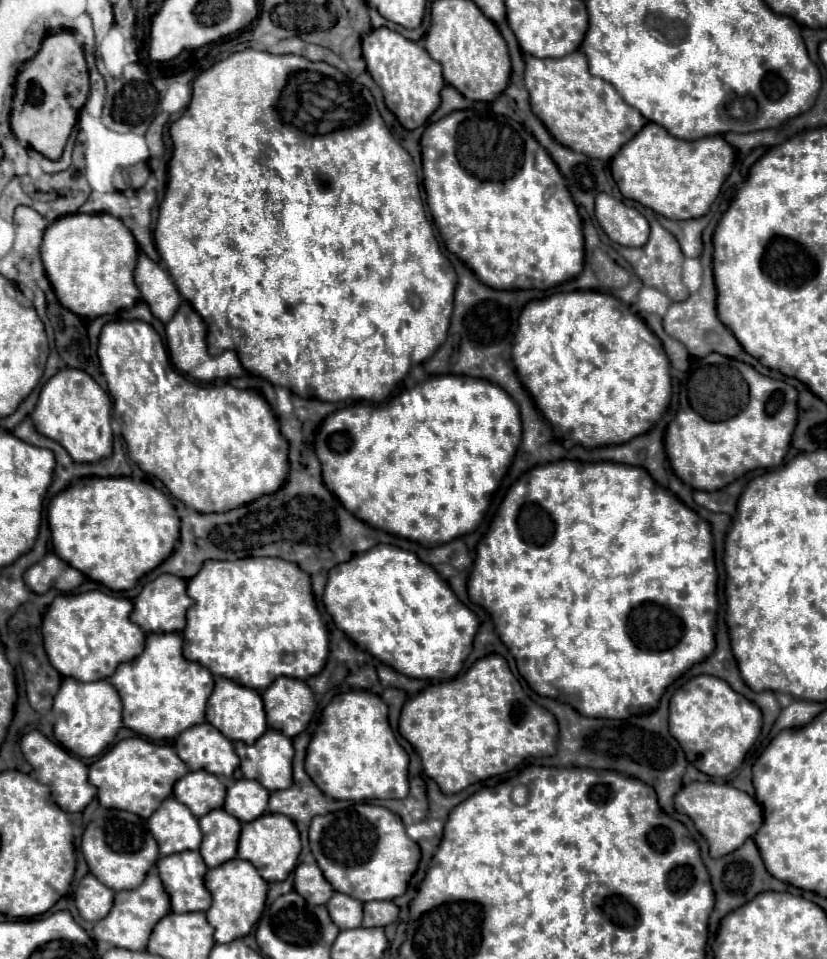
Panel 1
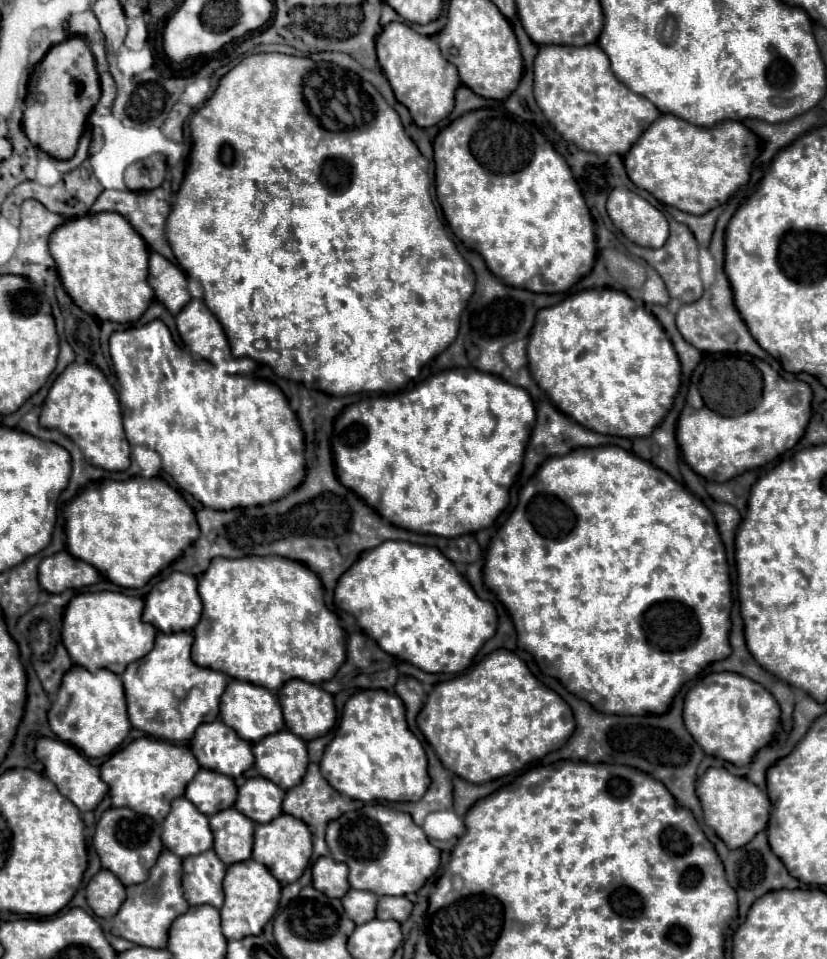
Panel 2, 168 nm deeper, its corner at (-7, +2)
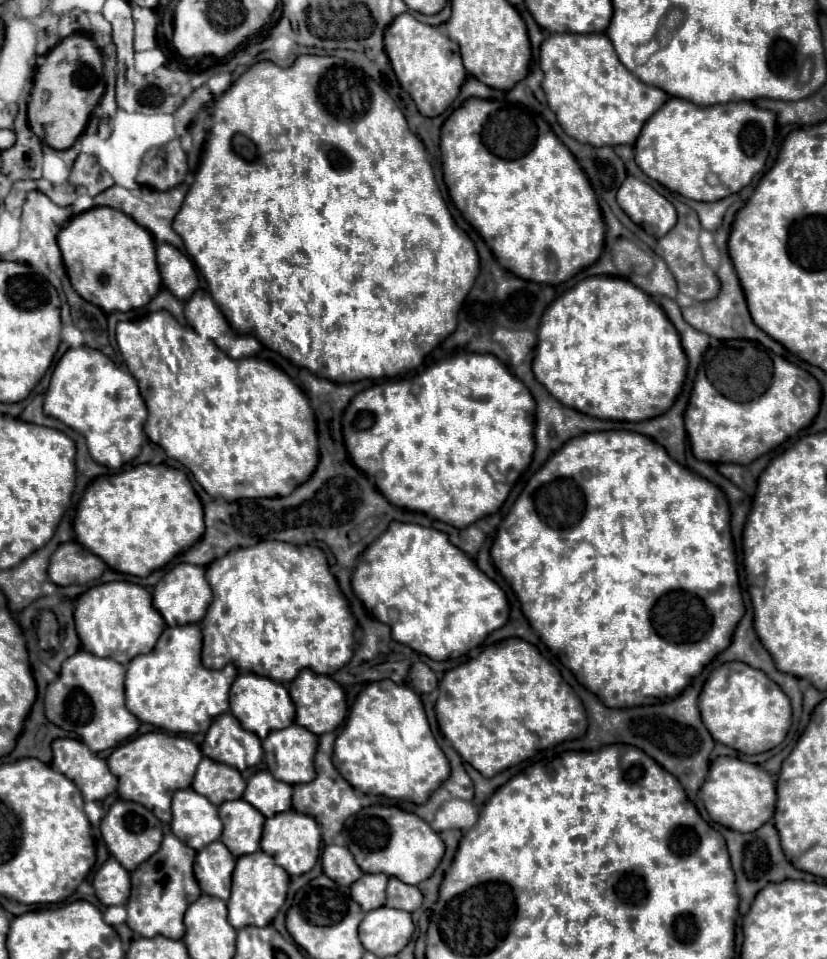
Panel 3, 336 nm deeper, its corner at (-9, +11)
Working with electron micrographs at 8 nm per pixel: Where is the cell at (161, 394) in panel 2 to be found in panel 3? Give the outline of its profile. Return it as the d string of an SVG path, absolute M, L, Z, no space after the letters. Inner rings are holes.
M165 310L139 320L119 322L117 344L129 372L139 382L149 410L145 422L147 438L189 468L207 494L227 502L289 496L299 484L309 480L319 462L315 414L305 392L281 368L255 356L233 360L213 340L203 340L193 328L183 328Z

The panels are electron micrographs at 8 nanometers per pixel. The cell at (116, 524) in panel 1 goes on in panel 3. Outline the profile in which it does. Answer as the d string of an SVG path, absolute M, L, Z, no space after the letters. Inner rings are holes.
M139 464L127 472L91 482L73 522L75 538L117 572L145 578L177 554L189 550L205 532L203 506L185 472L165 464Z

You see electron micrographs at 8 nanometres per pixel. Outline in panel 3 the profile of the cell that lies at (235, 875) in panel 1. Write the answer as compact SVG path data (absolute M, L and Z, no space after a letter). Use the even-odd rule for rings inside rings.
M257 850L253 854L237 858L237 866L233 872L231 898L227 902L229 924L237 930L245 928L245 926L271 924L287 898L287 888L289 888L289 874L283 868L279 868L273 862L273 858L267 856L263 850Z

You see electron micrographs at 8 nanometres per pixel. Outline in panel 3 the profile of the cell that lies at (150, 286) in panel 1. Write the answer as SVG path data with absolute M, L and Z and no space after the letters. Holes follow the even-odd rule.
M157 244L157 264L163 284L179 300L187 300L197 290L199 276L193 262L171 244Z

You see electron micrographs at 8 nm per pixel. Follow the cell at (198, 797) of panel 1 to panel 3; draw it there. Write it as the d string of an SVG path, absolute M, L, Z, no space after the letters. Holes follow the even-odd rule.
M203 758L197 766L191 788L219 806L225 800L241 798L245 792L245 780L241 778L237 768L219 764L211 758Z

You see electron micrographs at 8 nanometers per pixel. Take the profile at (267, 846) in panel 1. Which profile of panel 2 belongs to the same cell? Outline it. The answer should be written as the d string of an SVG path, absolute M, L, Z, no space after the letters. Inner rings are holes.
M283 813L279 817L275 817L273 821L255 827L253 859L263 863L273 873L273 877L277 877L281 883L293 883L303 875L305 867L309 865L311 851L313 851L311 833L309 833L307 825L303 821L297 821L295 817L289 817Z

